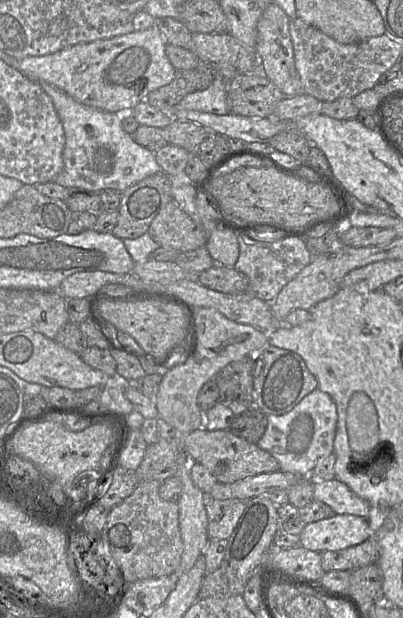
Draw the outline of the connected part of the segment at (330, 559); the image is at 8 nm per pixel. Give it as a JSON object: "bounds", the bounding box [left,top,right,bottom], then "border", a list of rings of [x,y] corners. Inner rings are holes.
{"bounds":[321,535,379,572],"border":[[[373,535],[358,545],[321,553],[324,572],[335,570],[353,571],[366,565],[376,564],[378,559],[379,544]]]}

